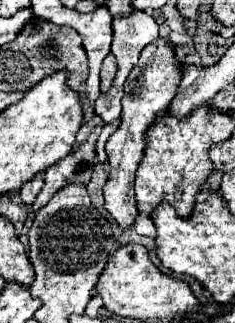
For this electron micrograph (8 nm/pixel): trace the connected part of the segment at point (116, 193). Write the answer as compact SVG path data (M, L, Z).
M158 39L150 43L142 55L140 55L140 65L130 73L126 81L126 93L122 97L122 117L120 117L120 127L114 131L114 135L106 143L106 155L108 155L108 181L102 187L104 193L104 207L108 213L116 219L120 229L130 229L138 217L136 209L136 199L134 199L134 173L136 167L142 159L144 153L144 135L152 121L158 117L158 111L166 113L170 107L172 97L178 91L180 79L182 79L182 67L176 59L176 53L166 39Z

